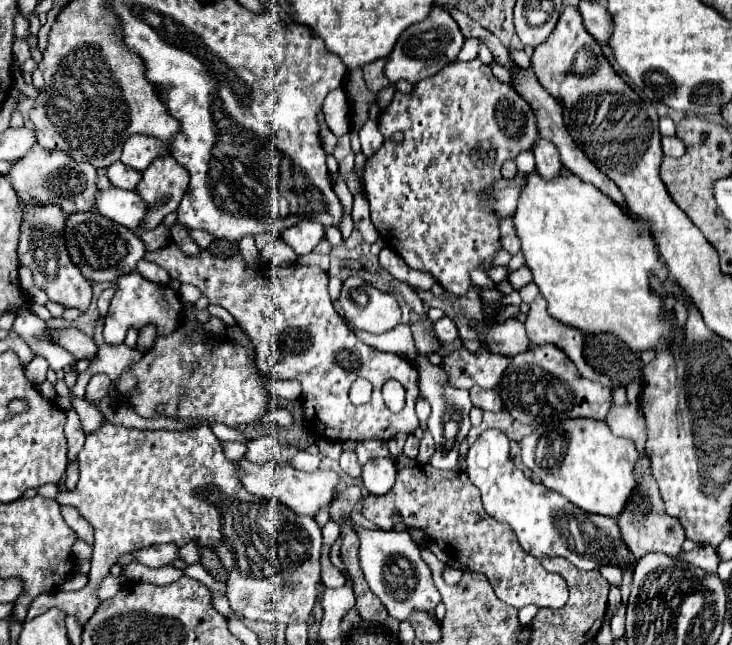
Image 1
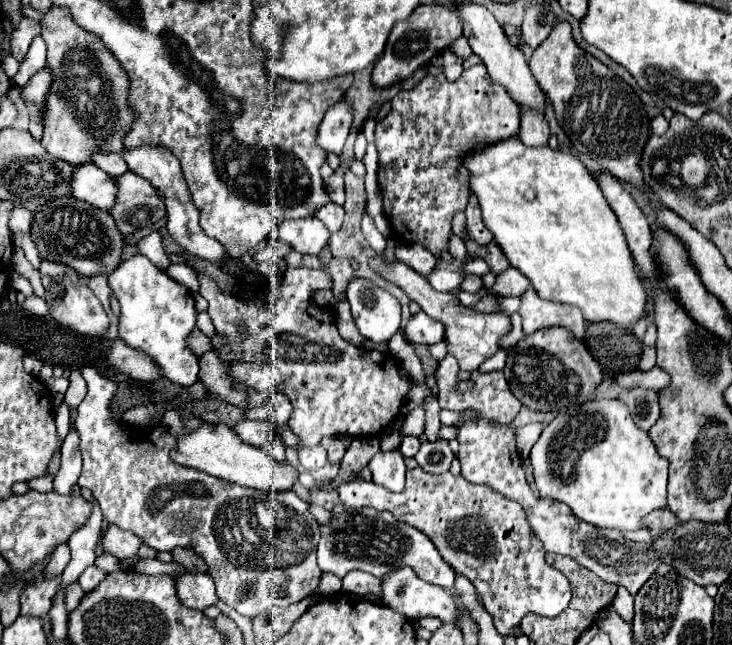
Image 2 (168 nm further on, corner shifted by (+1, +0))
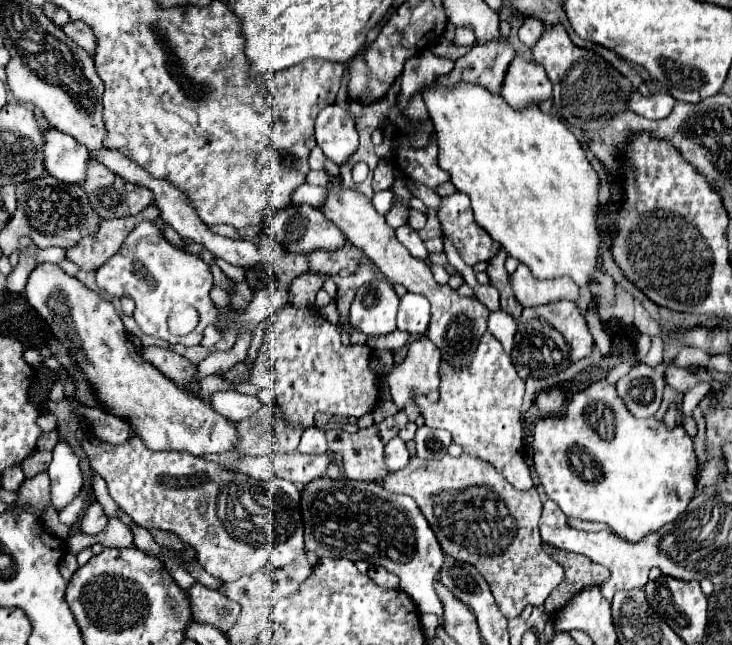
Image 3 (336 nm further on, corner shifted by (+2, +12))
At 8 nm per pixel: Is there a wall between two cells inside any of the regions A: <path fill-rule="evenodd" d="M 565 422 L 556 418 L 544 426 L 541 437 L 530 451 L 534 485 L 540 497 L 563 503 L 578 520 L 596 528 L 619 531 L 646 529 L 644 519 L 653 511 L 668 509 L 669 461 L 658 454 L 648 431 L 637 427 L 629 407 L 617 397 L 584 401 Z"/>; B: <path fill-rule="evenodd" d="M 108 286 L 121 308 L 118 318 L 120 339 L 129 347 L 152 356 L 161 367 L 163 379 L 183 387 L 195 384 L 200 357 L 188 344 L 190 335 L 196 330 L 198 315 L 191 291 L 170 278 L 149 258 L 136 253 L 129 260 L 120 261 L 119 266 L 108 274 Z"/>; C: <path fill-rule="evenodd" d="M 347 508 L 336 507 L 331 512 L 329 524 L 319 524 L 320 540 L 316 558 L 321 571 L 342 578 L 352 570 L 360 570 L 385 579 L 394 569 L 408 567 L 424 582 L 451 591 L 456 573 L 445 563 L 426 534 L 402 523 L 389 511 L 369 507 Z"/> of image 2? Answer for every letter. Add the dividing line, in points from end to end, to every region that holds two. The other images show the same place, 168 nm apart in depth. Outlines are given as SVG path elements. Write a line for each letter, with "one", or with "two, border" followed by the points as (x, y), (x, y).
A: one
B: one
C: one

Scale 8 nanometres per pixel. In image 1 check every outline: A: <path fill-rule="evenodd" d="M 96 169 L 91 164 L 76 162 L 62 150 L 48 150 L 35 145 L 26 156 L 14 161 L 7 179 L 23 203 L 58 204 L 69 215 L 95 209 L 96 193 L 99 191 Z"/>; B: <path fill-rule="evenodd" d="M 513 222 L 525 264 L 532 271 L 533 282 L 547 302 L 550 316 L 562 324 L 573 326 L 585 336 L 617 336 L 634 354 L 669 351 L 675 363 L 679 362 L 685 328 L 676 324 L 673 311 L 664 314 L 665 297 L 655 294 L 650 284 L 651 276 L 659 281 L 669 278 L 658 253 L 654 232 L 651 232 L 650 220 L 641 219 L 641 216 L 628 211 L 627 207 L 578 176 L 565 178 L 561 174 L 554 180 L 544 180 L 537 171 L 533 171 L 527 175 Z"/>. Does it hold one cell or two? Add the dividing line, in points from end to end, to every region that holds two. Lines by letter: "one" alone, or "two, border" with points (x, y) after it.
A: one
B: one

